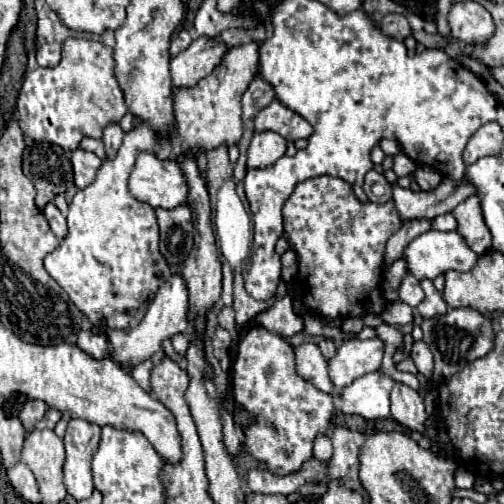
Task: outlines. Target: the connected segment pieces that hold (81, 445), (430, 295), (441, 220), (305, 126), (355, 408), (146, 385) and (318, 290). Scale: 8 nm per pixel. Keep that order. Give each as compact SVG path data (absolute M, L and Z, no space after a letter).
M70 419L64 435L66 445L66 463L64 463L64 485L68 495L76 501L88 499L94 491L90 461L98 449L100 427L88 421Z
M422 279L422 289L426 293L424 301L418 305L418 313L422 317L436 317L436 315L444 315L448 311L448 305L442 297L442 293L434 287L434 283L430 279Z
M446 213L446 215L440 215L440 217L432 219L432 229L436 229L436 231L454 231L456 229L454 215Z
M274 99L268 107L264 107L254 117L254 129L256 131L274 131L282 135L288 141L296 139L308 139L312 135L312 125L302 119L298 113L282 105L278 99Z
M378 371L362 375L354 379L348 387L342 389L342 413L344 415L362 415L364 419L386 419L390 415L390 389L394 381L386 375L380 375Z
M142 361L138 363L136 367L132 367L130 375L134 377L134 381L144 389L144 391L150 391L150 369L152 369L152 361Z
M314 177L300 183L294 193L288 197L282 209L286 233L290 247L298 255L298 285L304 297L306 307L324 317L364 317L368 313L384 311L382 299L382 255L386 239L400 229L402 221L396 213L396 207L390 203L362 203L356 199L352 187L338 177Z

